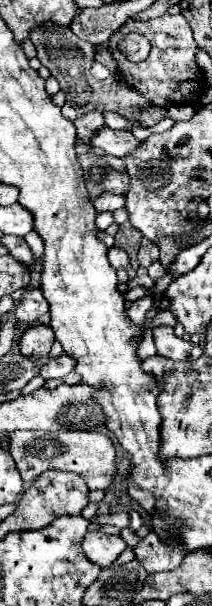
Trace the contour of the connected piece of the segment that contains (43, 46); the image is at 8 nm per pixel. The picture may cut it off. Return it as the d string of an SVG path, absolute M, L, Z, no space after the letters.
M43 24L41 28L31 30L31 38L29 38L35 48L37 48L37 58L39 62L49 68L51 76L55 76L61 84L61 90L67 94L67 102L61 108L63 116L69 122L75 122L79 116L91 112L91 110L99 110L105 108L109 104L113 104L113 110L129 120L139 120L145 126L155 126L157 122L161 122L167 116L165 108L147 104L143 100L143 96L139 96L139 92L135 92L133 88L127 88L123 84L123 79L118 75L112 76L106 80L95 80L91 76L91 64L93 64L93 56L95 56L95 46L91 42L79 40L69 28L65 26L55 26L55 24Z

